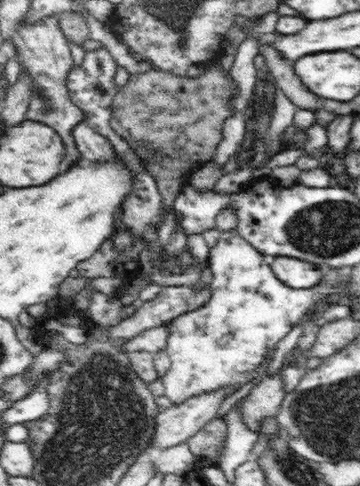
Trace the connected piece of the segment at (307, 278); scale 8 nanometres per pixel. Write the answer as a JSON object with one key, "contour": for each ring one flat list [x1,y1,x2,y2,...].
{"contour":[[275,258,269,266,275,276,291,288,311,288,323,278,318,266,297,258]]}

